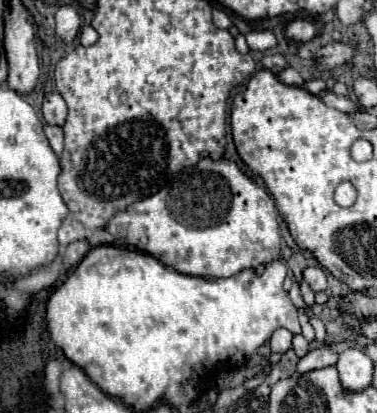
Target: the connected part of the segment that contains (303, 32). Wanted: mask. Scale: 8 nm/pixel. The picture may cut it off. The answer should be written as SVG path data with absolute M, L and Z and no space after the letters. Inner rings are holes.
M295 19L287 25L287 37L297 41L297 43L307 43L315 37L317 29L313 21L305 21L305 19Z

